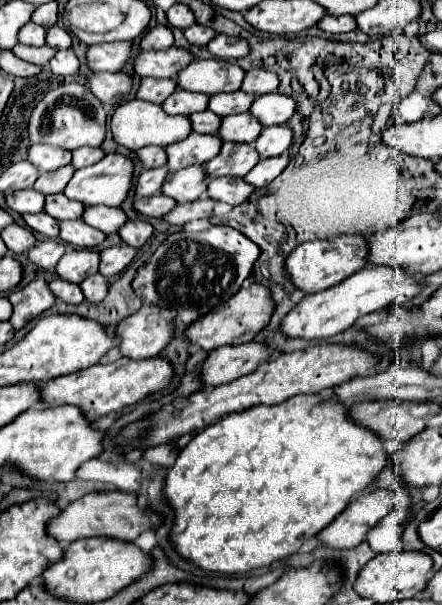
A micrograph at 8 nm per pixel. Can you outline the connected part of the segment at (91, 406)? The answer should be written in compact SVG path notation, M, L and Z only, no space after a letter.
M119 358L113 364L95 364L91 368L73 372L71 376L59 376L59 380L49 380L37 384L39 400L43 408L55 408L63 404L77 406L87 420L97 420L107 416L109 412L121 410L123 406L137 404L147 394L165 388L171 382L171 364L165 358L149 358L149 360L127 360Z

